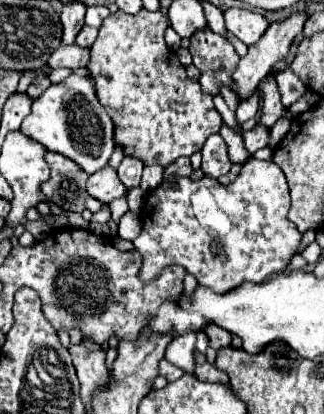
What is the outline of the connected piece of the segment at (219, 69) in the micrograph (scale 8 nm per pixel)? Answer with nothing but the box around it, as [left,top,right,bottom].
[189,29,239,95]

